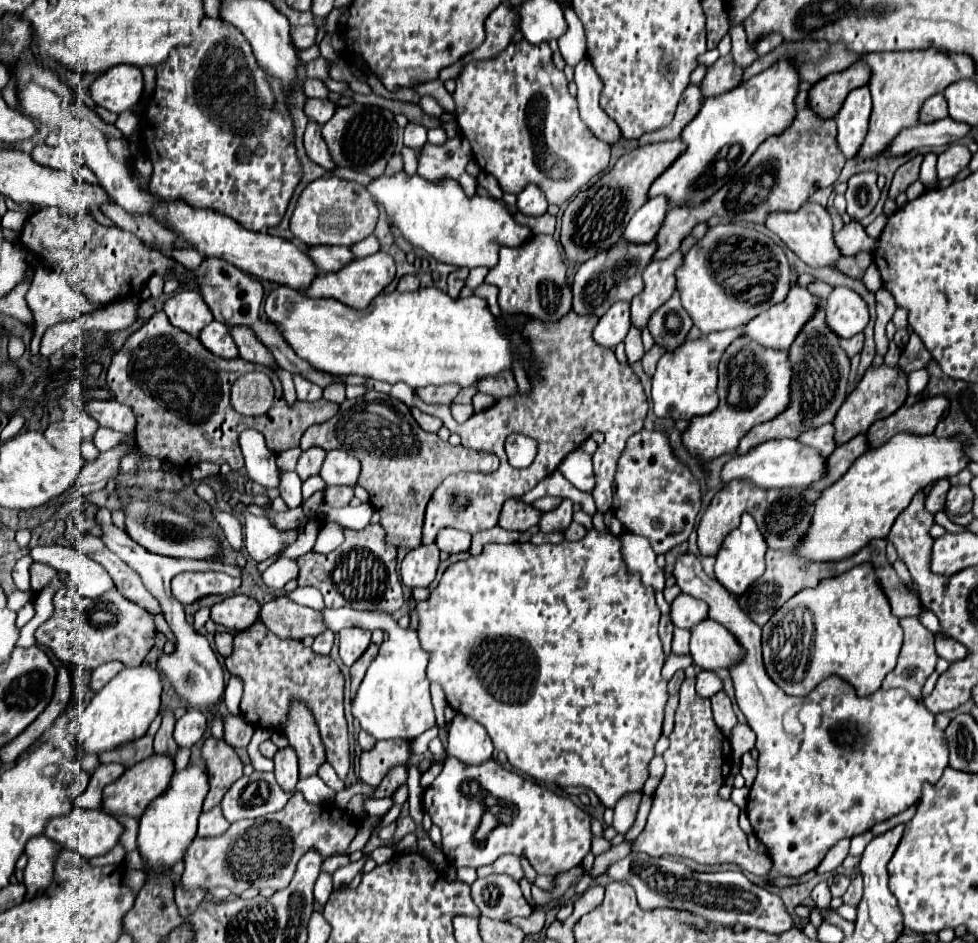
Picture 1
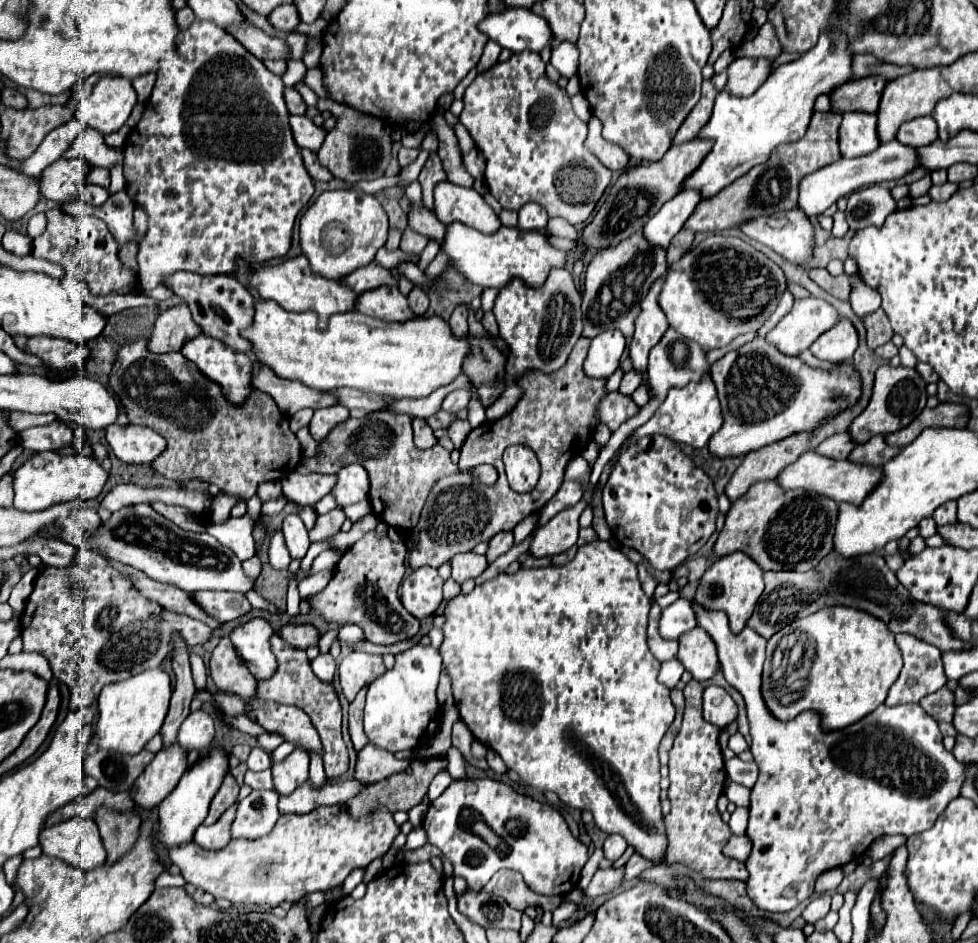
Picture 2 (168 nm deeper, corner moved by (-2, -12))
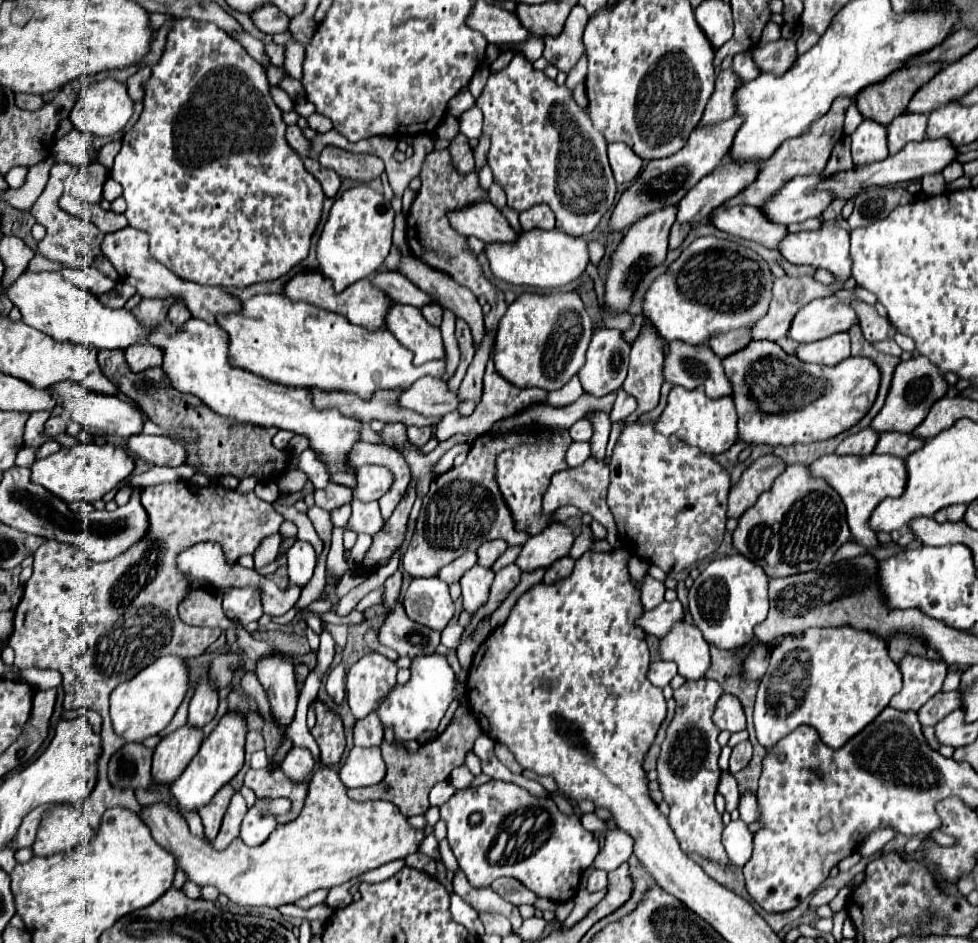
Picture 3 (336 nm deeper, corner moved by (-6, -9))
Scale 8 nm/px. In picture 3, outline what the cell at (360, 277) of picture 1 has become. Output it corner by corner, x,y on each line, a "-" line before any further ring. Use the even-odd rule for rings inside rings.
395,303
387,315
387,329
403,347
413,351
415,365
423,365
431,359
445,359
441,331
423,319
421,309

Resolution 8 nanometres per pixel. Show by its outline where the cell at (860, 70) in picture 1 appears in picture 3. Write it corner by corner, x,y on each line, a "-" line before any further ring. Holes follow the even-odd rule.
919,63
919,65
911,65
909,69
905,67
901,71
895,71
885,81
867,87
867,91
861,91
855,97
857,109
861,111
861,115
865,119
873,119
877,123
889,125
895,117
899,117
899,115
903,115
907,111
907,103
911,101
911,95
915,95
915,91
919,91
919,87
923,87
923,83
933,79
941,69
943,69
943,63

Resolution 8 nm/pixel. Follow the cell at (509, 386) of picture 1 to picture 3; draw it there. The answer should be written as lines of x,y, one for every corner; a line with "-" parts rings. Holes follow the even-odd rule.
401,257
397,271
405,275
419,289
427,291
429,295
435,295
443,307
455,313
455,317
467,321
467,325
471,327
475,345
483,339
485,335
483,311
481,311
481,305
477,303
477,297
469,289
457,285
451,277
427,267
415,257

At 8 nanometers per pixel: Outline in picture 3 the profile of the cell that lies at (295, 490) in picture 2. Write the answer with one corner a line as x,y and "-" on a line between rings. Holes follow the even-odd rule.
329,483
325,489
315,491
315,505
325,511
333,511
341,505
347,505
351,503
351,499
353,499
351,489
343,485
335,485
335,483

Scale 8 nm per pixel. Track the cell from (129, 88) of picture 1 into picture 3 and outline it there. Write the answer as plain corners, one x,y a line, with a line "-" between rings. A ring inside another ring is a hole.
105,79
105,81
91,83
91,85
87,85
87,87
83,87
79,91
79,99
77,99
75,107
71,109
69,121
73,123
73,127
77,131
91,133
91,135
95,135
95,139
107,139
108,143
112,140
122,139
125,134
123,127
127,125
127,121
131,119
131,115
133,115
133,101
129,99
125,85
119,83
119,81
115,81
115,79

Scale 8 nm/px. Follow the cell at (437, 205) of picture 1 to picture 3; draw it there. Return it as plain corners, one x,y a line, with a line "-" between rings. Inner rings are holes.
533,229
519,235
515,243
491,243
485,247
485,253
495,277
513,285
529,285
537,289
559,289
575,281
589,265
587,241
583,237
571,237
557,229

